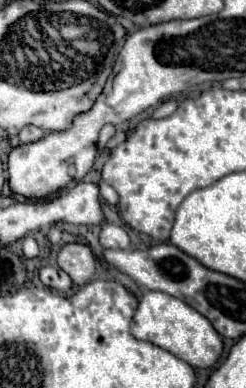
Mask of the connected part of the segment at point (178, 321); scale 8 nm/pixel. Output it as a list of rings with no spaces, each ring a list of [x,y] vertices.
[[[147,290],[139,296],[139,306],[131,322],[131,334],[139,340],[147,340],[175,354],[193,368],[211,368],[223,350],[223,340],[217,334],[217,330],[209,324],[209,320],[191,306],[187,306],[183,300],[177,300],[165,292]]]

